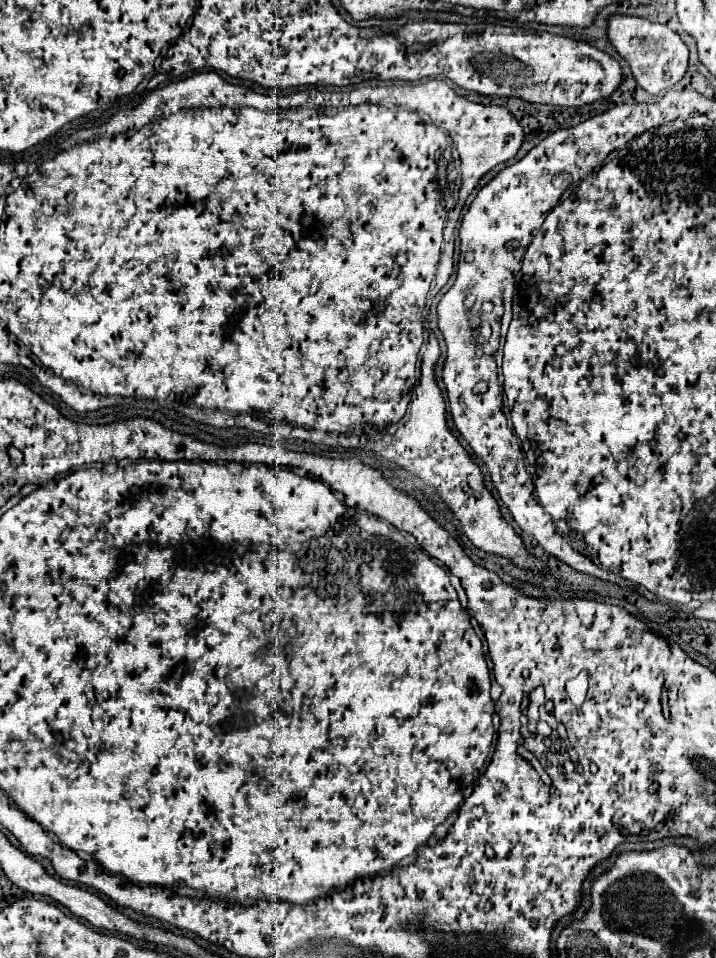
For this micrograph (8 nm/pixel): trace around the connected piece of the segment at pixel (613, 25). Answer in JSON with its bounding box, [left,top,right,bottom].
[608,14,690,96]

